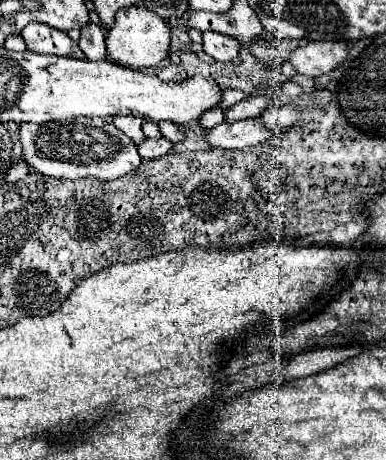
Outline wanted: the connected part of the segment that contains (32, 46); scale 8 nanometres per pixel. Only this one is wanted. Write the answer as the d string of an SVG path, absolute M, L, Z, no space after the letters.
M27 24L21 30L21 36L27 44L27 50L31 50L31 52L85 58L79 44L73 42L65 32L61 32L57 28L51 28L45 24Z

